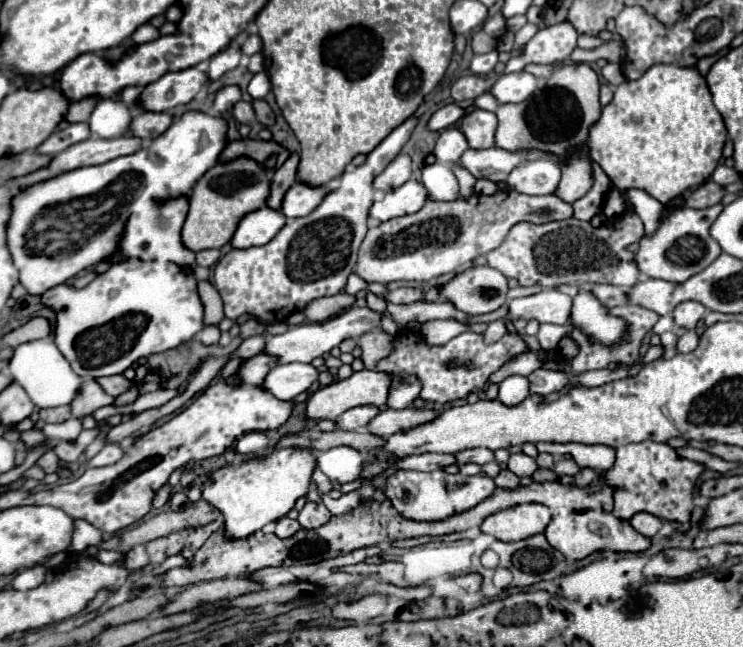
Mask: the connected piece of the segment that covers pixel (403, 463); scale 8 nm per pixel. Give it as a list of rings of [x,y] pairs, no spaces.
[[[428,453],[428,455],[412,455],[408,459],[400,459],[400,463],[392,463],[392,459],[388,459],[390,465],[398,467],[398,469],[414,469],[414,471],[436,471],[444,469],[446,465],[454,465],[456,457],[454,455],[438,455],[438,453]]]

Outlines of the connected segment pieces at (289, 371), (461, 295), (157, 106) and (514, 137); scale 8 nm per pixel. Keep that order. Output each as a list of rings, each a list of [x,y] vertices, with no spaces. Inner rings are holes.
[[[304,363],[276,365],[264,377],[262,389],[270,391],[276,399],[286,401],[306,391],[316,379],[318,379],[318,371],[312,365],[304,365]]]
[[[472,265],[440,287],[440,299],[466,315],[492,313],[506,303],[508,281],[488,265]]]
[[[196,67],[170,71],[142,89],[138,105],[146,111],[168,111],[176,105],[188,103],[204,85],[204,73]]]
[[[588,63],[562,65],[546,79],[546,87],[536,91],[524,103],[498,107],[498,131],[494,137],[496,147],[510,153],[540,149],[554,155],[566,155],[568,147],[584,143],[588,127],[600,117],[602,107],[598,103],[598,87],[598,75]]]

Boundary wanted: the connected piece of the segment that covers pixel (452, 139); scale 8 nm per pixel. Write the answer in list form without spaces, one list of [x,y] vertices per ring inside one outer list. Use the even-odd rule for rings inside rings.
[[[450,127],[450,129],[444,129],[440,133],[440,139],[434,147],[434,155],[438,161],[452,165],[460,159],[460,155],[466,149],[468,149],[468,141],[466,141],[464,133],[458,127]]]

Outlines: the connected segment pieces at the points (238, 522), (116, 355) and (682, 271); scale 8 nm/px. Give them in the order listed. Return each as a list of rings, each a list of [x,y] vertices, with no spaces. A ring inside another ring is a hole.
[[[278,449],[278,451],[270,453],[270,457],[266,457],[266,459],[252,459],[252,461],[246,461],[246,463],[238,465],[238,467],[222,467],[222,469],[214,471],[210,475],[210,479],[204,483],[202,497],[222,513],[222,517],[224,517],[224,537],[226,539],[244,539],[244,537],[260,531],[270,521],[278,521],[280,517],[284,517],[294,507],[296,499],[304,497],[308,493],[310,477],[312,477],[314,467],[316,465],[314,465],[312,451],[306,451],[306,449]]]
[[[122,261],[114,263],[108,271],[100,273],[92,283],[82,289],[72,285],[56,285],[48,289],[42,297],[42,305],[56,313],[54,341],[60,353],[68,359],[70,367],[80,377],[104,377],[124,373],[134,361],[168,351],[192,339],[202,327],[204,305],[196,291],[196,279],[186,273],[180,265],[170,261]]]
[[[722,203],[708,209],[692,209],[686,205],[668,209],[658,229],[652,235],[644,235],[638,241],[638,251],[634,253],[638,271],[644,273],[646,277],[664,279],[672,283],[684,283],[692,275],[700,273],[722,253],[720,245],[710,235],[710,227],[716,221],[716,217],[722,213],[722,209],[724,209]]]

